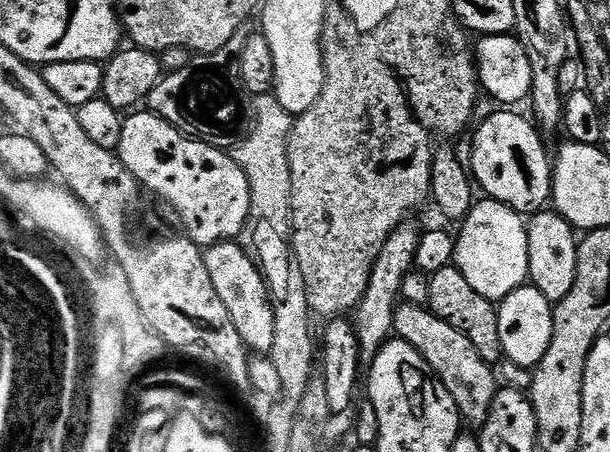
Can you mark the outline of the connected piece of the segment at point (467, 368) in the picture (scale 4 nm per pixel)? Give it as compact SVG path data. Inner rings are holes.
M403 303L394 313L393 335L399 340L408 342L408 346L416 349L434 371L434 377L452 394L452 402L456 402L458 415L474 426L481 426L488 418L494 396L498 393L500 381L494 377L495 369L488 361L480 358L480 354L464 334L460 334L454 326L440 319L429 307L420 304Z

